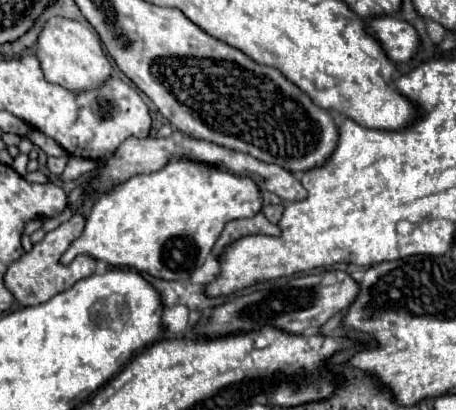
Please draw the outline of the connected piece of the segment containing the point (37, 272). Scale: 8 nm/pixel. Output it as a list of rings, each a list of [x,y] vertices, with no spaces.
[[[76,213],[76,215],[72,215],[70,221],[62,223],[58,229],[46,233],[46,237],[40,243],[34,243],[28,253],[24,253],[20,259],[10,263],[10,267],[6,269],[6,275],[4,275],[4,283],[6,283],[6,289],[14,295],[14,299],[20,305],[30,307],[30,305],[44,303],[46,299],[54,297],[58,291],[64,291],[66,287],[72,287],[78,279],[86,279],[86,277],[90,277],[94,273],[96,261],[92,257],[88,257],[88,255],[76,257],[70,265],[60,263],[62,253],[68,249],[68,245],[74,239],[80,237],[82,231],[84,231],[84,217]]]

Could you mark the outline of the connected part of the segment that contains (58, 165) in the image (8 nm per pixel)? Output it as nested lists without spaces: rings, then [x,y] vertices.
[[[64,155],[64,157],[48,157],[48,169],[50,169],[50,173],[56,175],[56,177],[64,171],[66,163],[68,163],[68,157],[66,157],[66,155]]]

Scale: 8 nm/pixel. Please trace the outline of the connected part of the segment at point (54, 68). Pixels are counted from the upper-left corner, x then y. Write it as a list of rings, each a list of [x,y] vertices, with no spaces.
[[[52,17],[44,23],[44,29],[36,39],[36,57],[46,81],[62,85],[76,93],[102,85],[112,73],[112,65],[104,55],[98,33],[78,21],[64,17]]]

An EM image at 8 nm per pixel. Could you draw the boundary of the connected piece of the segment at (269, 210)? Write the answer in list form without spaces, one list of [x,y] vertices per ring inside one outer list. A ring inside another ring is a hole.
[[[264,205],[262,213],[266,215],[266,219],[270,223],[278,223],[280,217],[282,217],[282,213],[284,213],[284,205]]]

